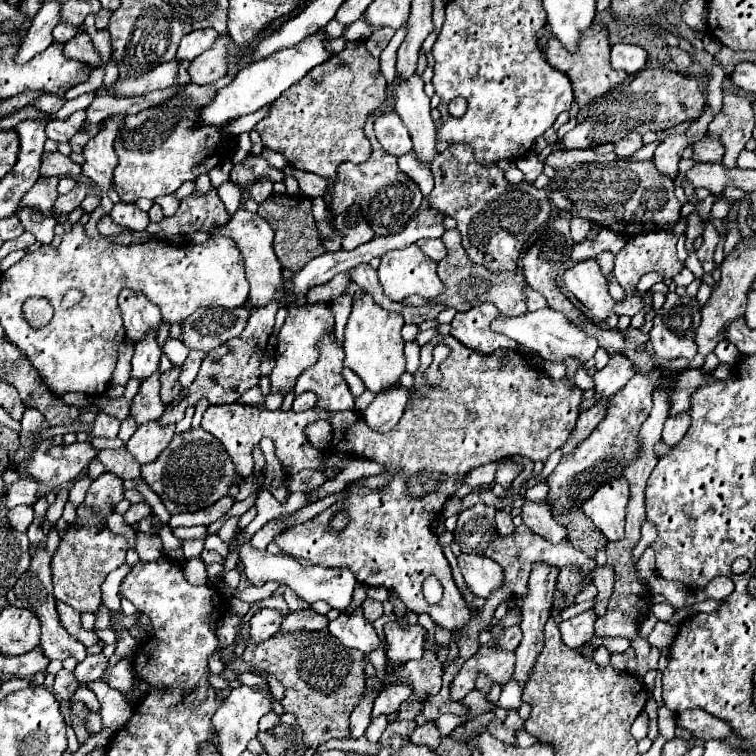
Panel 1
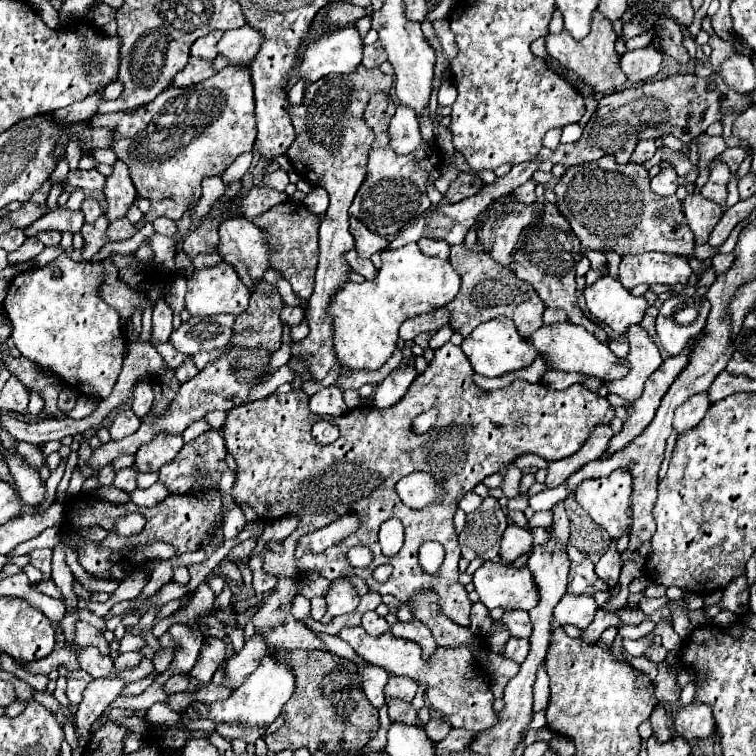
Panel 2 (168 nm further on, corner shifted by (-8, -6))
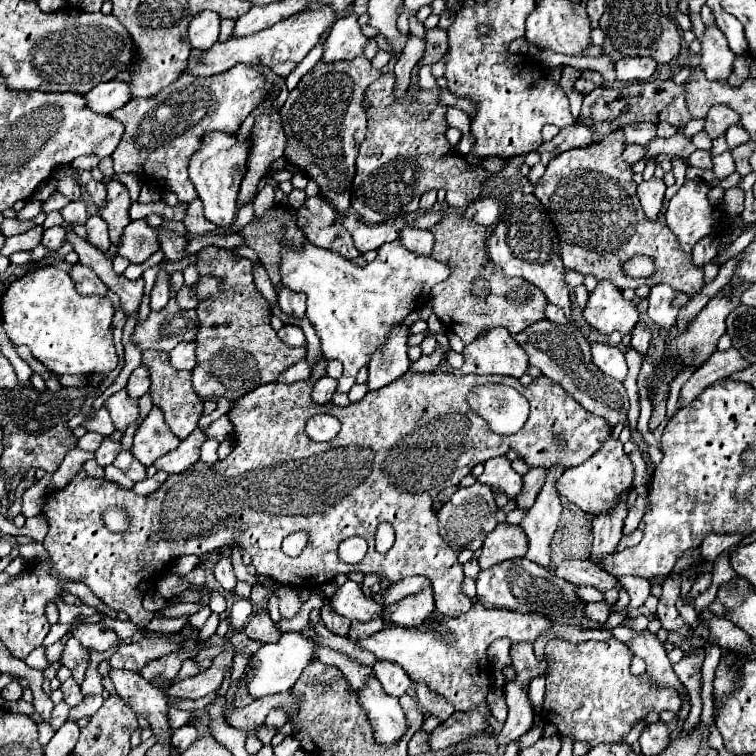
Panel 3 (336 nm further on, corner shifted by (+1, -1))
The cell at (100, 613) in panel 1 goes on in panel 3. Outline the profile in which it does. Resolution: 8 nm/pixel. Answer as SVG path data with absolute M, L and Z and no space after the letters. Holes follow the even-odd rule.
M105 438L103 442L101 442L101 446L99 446L99 450L95 452L95 460L97 460L97 464L99 466L109 466L113 460L115 460L115 456L121 452L121 442L115 442L115 440L111 440L111 438Z

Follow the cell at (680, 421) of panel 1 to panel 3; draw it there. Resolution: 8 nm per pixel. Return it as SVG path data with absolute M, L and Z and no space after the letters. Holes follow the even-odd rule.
M733 348L725 352L713 352L713 358L709 358L709 362L705 362L705 366L701 366L681 388L681 408L689 406L689 402L711 382L727 378L737 370L745 370L745 366L749 366L749 362L745 362L745 358L741 358L741 354L737 354Z

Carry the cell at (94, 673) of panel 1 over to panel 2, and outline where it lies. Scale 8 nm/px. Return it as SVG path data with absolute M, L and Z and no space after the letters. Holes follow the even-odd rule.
M132 651L132 653L122 653L116 661L114 661L114 671L124 671L124 669L128 669L128 667L134 667L134 665L138 665L140 663L140 659L142 659L142 655L138 653L138 651Z

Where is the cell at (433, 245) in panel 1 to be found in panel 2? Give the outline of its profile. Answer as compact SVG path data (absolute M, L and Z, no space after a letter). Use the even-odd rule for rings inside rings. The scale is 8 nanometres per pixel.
M420 239L420 241L418 241L418 247L420 247L420 251L422 251L426 257L448 259L448 253L450 253L450 245L448 245L448 243L434 241L434 239Z

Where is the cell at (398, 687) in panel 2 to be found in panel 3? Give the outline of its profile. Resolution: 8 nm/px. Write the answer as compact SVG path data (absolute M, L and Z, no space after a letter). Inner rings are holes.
M375 662L373 664L373 672L377 676L377 680L381 682L383 690L391 696L403 696L407 692L407 688L411 686L411 680L407 678L405 670L401 666L397 666L395 662Z

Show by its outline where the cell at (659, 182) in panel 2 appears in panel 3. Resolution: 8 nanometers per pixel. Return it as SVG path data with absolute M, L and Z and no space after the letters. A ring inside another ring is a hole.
M651 178L651 180L645 180L637 186L637 196L639 196L639 202L641 202L641 208L645 212L645 216L649 220L657 220L659 218L659 212L661 212L661 204L663 204L663 198L665 198L665 182L663 180L657 180L657 178Z

